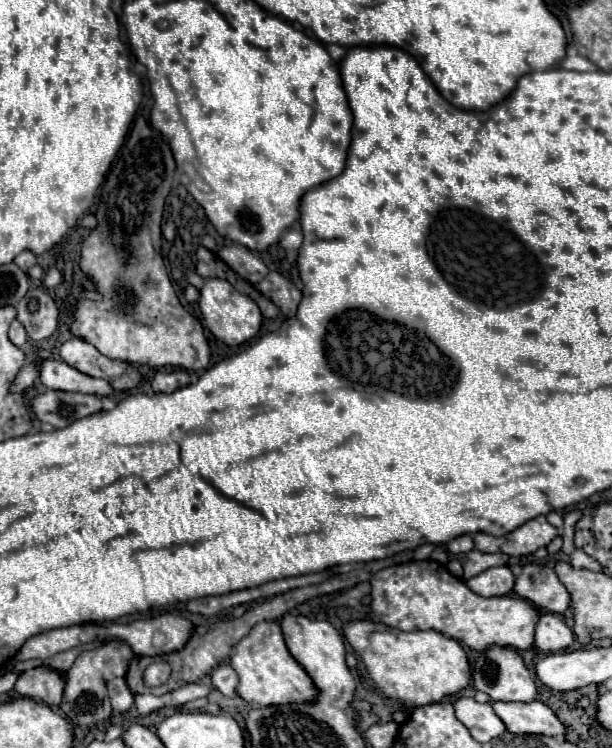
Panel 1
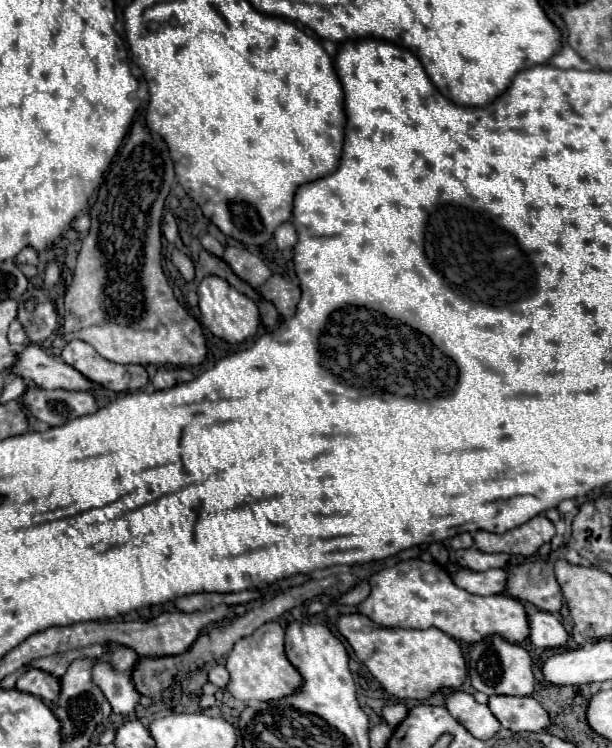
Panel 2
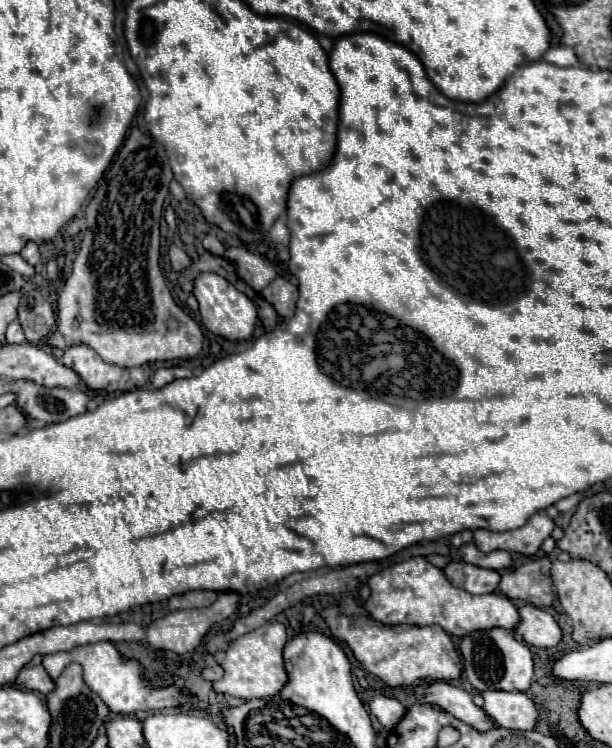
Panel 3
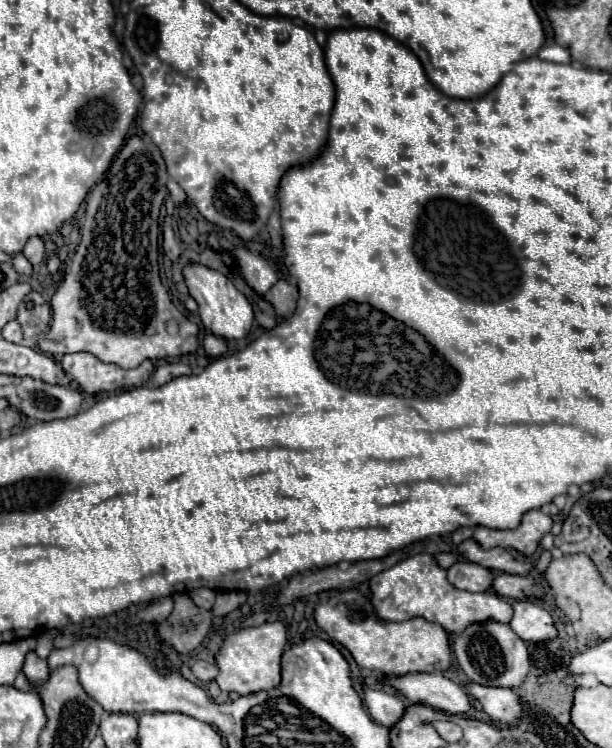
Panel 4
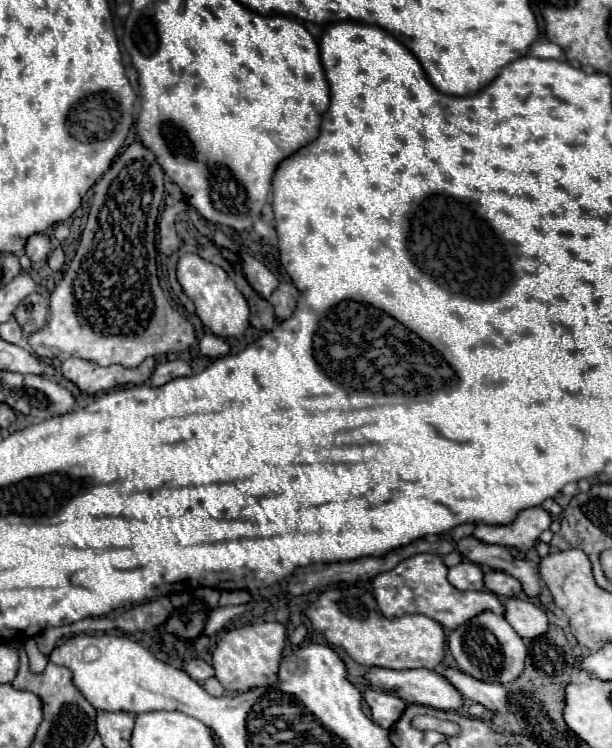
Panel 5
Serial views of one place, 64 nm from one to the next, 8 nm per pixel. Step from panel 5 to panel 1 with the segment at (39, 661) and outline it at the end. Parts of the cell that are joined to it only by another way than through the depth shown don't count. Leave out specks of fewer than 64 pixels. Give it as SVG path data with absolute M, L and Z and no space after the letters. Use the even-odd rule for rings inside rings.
M34 668L20 674L14 692L40 700L48 706L58 706L64 692L64 674L50 668Z

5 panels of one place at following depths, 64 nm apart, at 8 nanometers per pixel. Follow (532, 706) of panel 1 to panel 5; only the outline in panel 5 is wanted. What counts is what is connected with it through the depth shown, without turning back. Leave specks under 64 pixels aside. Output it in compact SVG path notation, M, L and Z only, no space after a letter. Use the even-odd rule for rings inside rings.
M442 668L440 674L468 700L478 702L486 706L488 710L500 710L504 712L508 706L508 692L502 684L490 684L476 678L470 678L470 674L464 674L456 668Z

